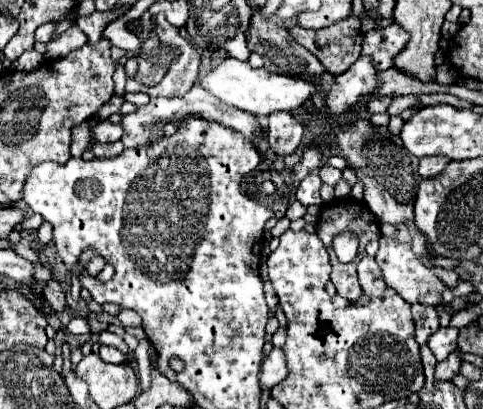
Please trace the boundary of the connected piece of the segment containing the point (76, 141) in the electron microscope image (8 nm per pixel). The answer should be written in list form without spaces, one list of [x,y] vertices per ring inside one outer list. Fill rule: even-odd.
[[[89,120],[81,122],[77,126],[73,126],[73,134],[71,134],[71,156],[81,158],[83,150],[87,148],[91,138],[91,130],[89,130]]]

